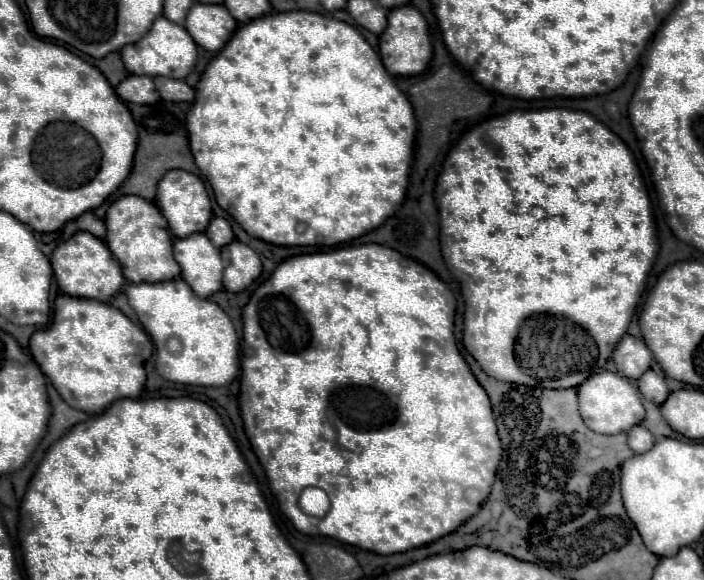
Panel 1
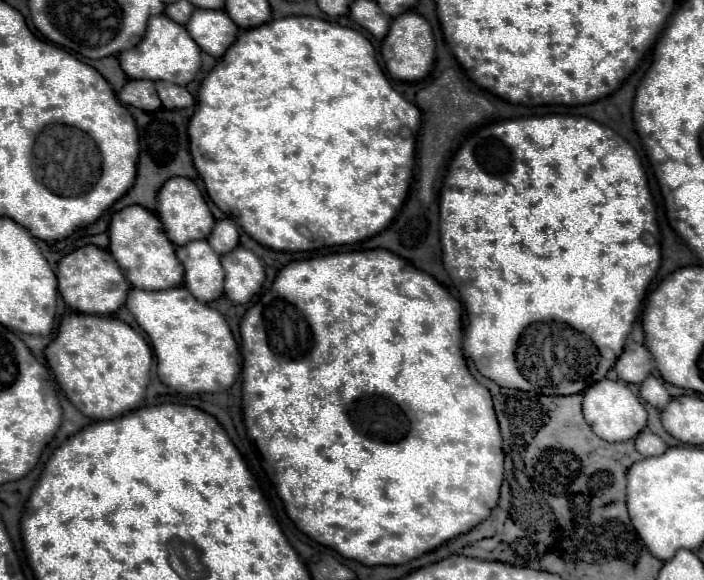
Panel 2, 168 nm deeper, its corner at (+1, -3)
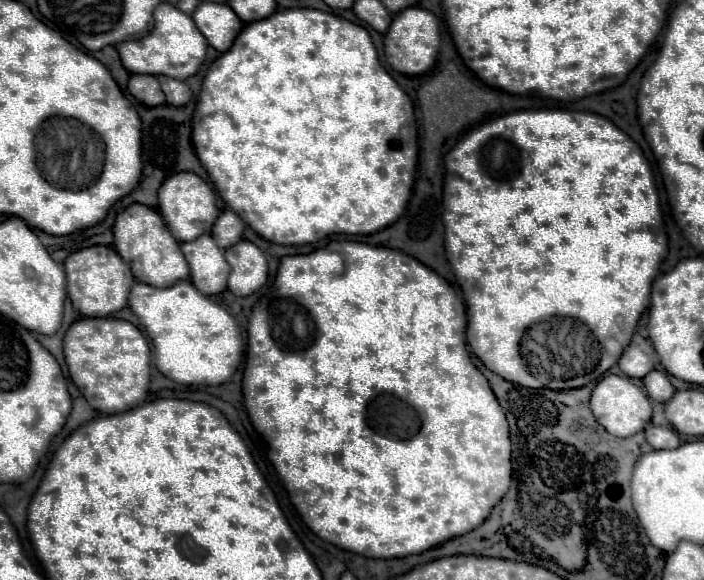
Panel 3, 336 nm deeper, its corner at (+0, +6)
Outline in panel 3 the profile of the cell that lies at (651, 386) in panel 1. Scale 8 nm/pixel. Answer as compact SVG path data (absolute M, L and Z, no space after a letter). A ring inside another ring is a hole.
M659 370L649 372L649 376L643 378L643 384L645 384L647 394L649 394L655 402L667 402L667 400L671 400L673 394L675 394L675 388L673 388L673 384L669 382L667 374L663 374L663 372L659 372Z

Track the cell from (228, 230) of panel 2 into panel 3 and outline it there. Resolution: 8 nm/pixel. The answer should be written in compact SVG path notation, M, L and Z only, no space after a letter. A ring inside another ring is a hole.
M225 210L217 218L217 222L215 222L213 230L211 230L211 236L217 242L217 246L221 250L225 250L225 248L229 248L229 246L233 246L233 244L237 244L241 240L243 228L245 228L243 220L233 210Z

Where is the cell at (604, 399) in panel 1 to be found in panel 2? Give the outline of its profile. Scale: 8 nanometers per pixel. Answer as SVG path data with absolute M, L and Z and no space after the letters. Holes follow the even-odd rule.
M602 379L590 389L584 391L582 413L592 431L604 441L628 441L634 439L646 427L646 409L640 399L628 389L628 385L620 379Z

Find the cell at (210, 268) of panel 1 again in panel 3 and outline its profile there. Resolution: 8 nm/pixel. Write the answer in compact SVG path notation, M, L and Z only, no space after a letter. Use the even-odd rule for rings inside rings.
M211 234L181 244L181 250L191 268L191 282L201 294L213 296L225 290L225 280L229 278L229 264Z

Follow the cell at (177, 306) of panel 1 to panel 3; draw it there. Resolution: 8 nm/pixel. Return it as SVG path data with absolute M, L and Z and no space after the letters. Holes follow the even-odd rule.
M189 280L169 288L135 284L129 294L129 306L151 339L157 370L179 384L223 384L243 360L245 346L237 320L197 292Z

